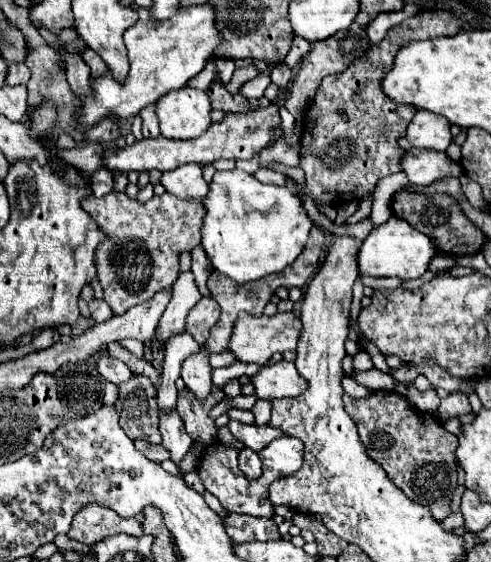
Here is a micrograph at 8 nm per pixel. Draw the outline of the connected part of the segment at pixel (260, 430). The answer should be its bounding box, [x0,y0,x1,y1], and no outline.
[227,420,283,452]

